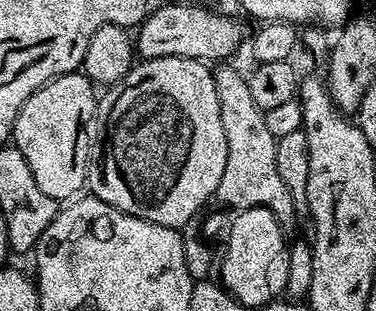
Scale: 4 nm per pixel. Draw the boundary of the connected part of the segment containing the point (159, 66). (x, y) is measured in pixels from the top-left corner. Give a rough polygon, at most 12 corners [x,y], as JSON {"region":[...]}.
{"region":[[140,60],[98,100],[87,191],[183,229],[215,197],[213,69]]}

